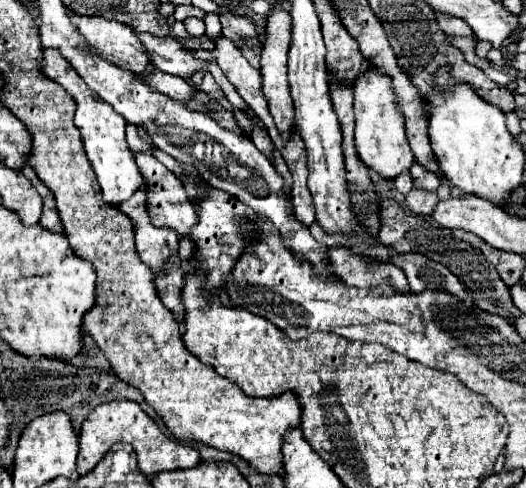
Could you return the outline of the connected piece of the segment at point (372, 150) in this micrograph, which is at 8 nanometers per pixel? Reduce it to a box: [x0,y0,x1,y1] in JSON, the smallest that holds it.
[354,67,414,179]

